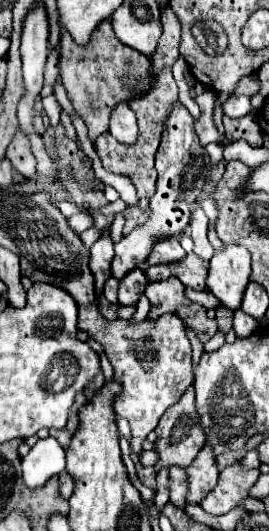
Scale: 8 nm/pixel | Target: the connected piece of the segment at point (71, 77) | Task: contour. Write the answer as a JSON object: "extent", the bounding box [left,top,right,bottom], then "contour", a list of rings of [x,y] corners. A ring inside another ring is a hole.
{"extent":[59,19,155,143],"contour":[[[109,19],[95,29],[91,43],[85,47],[75,45],[75,41],[67,37],[67,33],[61,35],[61,49],[59,49],[61,83],[67,89],[75,113],[85,121],[91,143],[101,133],[107,131],[109,113],[117,103],[133,97],[143,97],[155,87],[155,77],[149,73],[151,59],[153,59],[151,55],[137,53],[135,49],[123,45],[115,37]]]}

